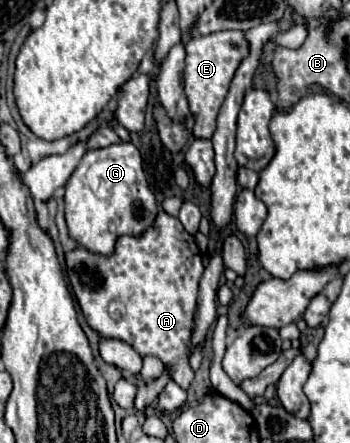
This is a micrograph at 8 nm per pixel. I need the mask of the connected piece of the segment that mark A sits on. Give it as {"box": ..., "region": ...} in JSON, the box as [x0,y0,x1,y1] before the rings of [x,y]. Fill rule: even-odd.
{"box":[65,211,203,389],"region":[[[161,211],[161,215],[157,215],[157,223],[153,223],[153,227],[145,235],[117,239],[115,253],[109,259],[105,259],[103,255],[93,255],[85,249],[73,249],[65,255],[65,261],[67,261],[67,275],[71,281],[73,293],[77,297],[77,303],[89,327],[103,337],[115,337],[115,339],[127,341],[129,345],[135,347],[135,351],[141,357],[145,355],[159,357],[165,365],[173,367],[175,383],[183,389],[189,389],[193,381],[193,371],[189,365],[185,365],[187,343],[193,329],[197,287],[203,275],[203,261],[201,261],[201,253],[195,243],[195,237],[183,229],[181,221]],[[113,301],[119,301],[125,307],[125,311],[117,319],[109,315],[109,303]]]}

